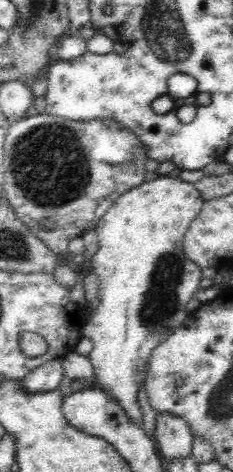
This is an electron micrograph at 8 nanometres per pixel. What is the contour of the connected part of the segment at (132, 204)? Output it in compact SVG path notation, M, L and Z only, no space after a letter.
M159 176L121 193L95 229L99 250L91 259L90 269L99 279L98 311L90 316L85 328L81 330L81 337L93 343L89 358L94 366L94 378L90 384L112 395L128 412L130 420L140 425L137 391L147 376L147 359L151 351L189 317L185 305L196 296L204 283L201 269L188 261L182 251L184 235L203 205L201 193L193 183L186 183L179 177Z

